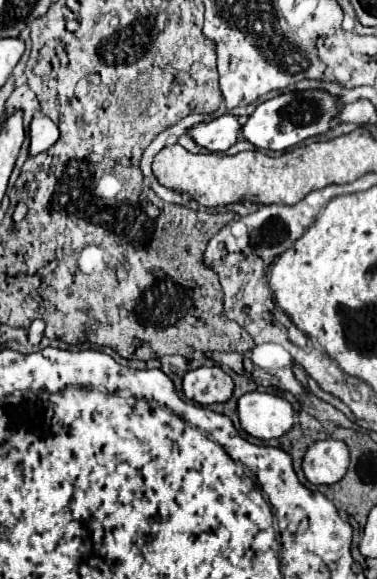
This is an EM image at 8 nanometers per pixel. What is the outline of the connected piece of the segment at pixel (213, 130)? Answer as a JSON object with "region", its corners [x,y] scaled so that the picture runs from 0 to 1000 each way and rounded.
{"region":[[[586,199],[560,209],[517,212],[501,223],[507,240],[549,261],[602,261],[634,240],[639,212],[618,199]]]}

